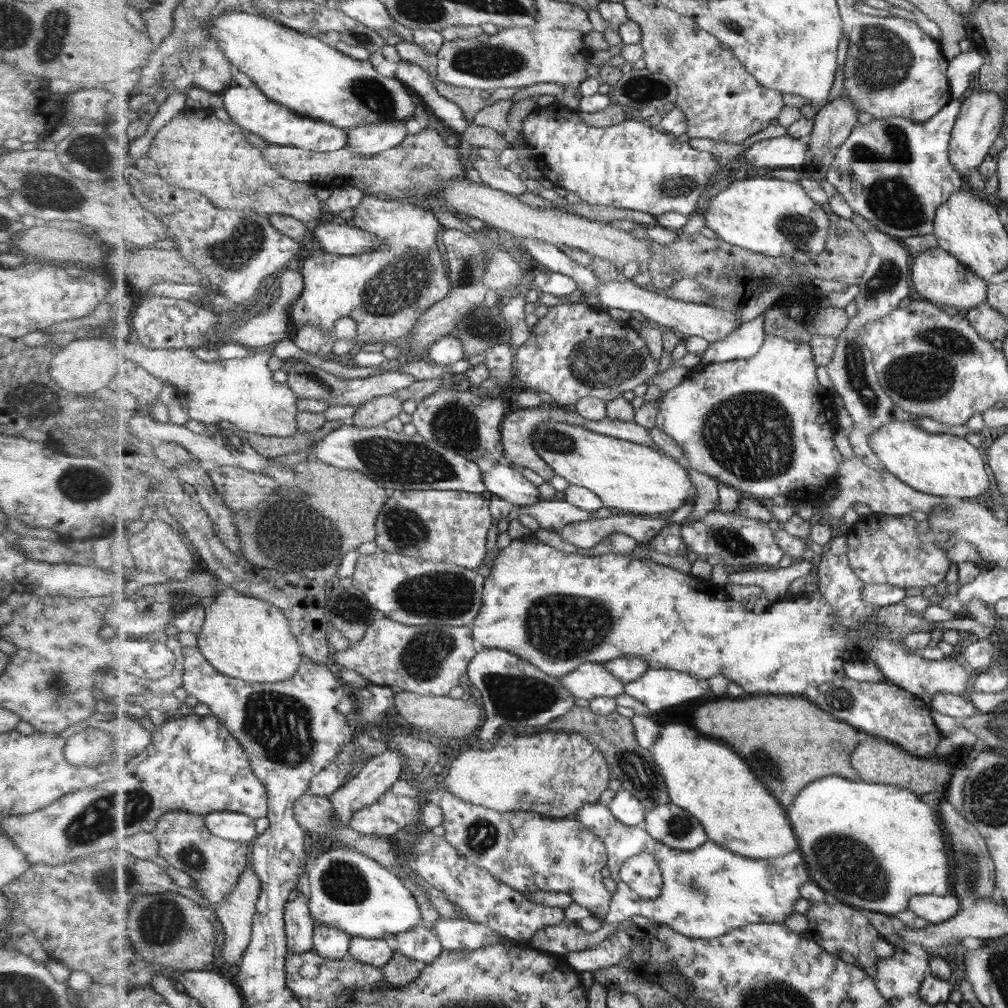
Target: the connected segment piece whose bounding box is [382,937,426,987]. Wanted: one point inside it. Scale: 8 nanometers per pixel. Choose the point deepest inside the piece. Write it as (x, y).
(401, 970)

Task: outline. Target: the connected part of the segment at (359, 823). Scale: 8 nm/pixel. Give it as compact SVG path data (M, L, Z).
M399 780L377 803L355 812L350 825L363 835L389 837L409 825L422 822L422 808L418 787Z

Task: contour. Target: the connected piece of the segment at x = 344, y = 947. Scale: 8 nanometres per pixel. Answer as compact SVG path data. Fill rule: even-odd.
M317 922L314 928L314 951L329 960L341 960L350 956L352 937L350 934Z

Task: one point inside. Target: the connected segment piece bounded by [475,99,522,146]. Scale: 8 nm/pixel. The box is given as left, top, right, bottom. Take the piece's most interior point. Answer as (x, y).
(495, 116)

